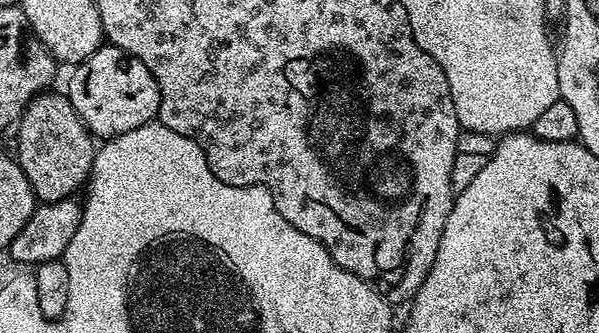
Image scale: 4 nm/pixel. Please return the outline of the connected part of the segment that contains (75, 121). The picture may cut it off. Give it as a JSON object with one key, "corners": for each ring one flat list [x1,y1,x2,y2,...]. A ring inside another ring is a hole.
{"corners":[[45,92,35,96,31,101,29,106,22,113,19,122,16,126,16,131,18,131,18,152,16,151,16,159,21,169,24,170,25,177,28,178,30,185,33,188,35,197,41,203,50,203,52,201,62,201,73,197,74,193,79,187,79,190,89,181,91,174,93,173,96,149,96,140,90,129,83,123,82,119,79,117,78,111,72,106,70,99,67,95,52,94,53,92]]}

